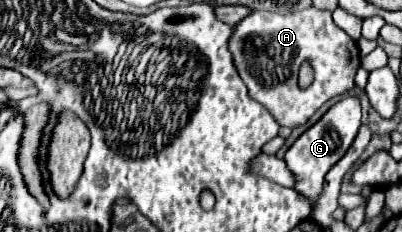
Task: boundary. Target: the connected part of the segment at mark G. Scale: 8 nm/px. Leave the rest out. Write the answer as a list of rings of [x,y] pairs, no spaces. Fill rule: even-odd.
[[[345,97],[339,103],[335,103],[315,125],[311,125],[299,139],[287,149],[285,153],[285,163],[287,167],[297,175],[297,185],[295,189],[303,193],[311,205],[315,203],[317,195],[321,193],[323,179],[327,171],[347,153],[349,145],[353,143],[357,131],[361,125],[361,101],[359,97]]]

